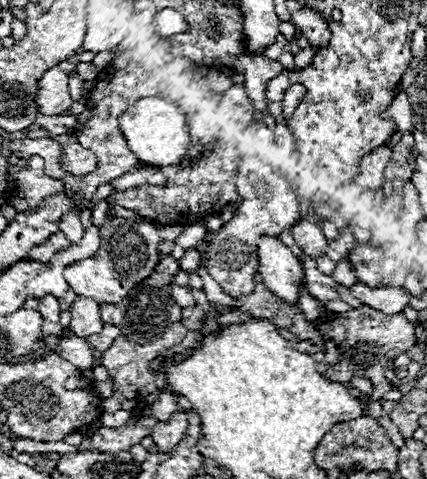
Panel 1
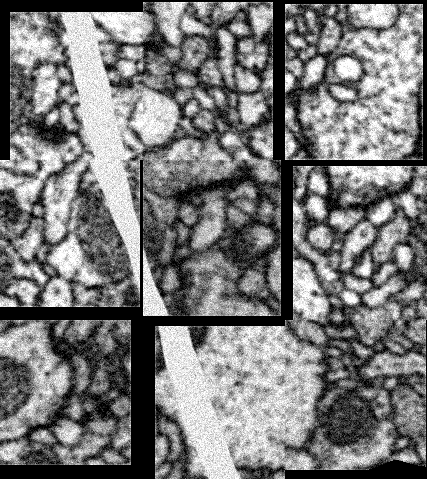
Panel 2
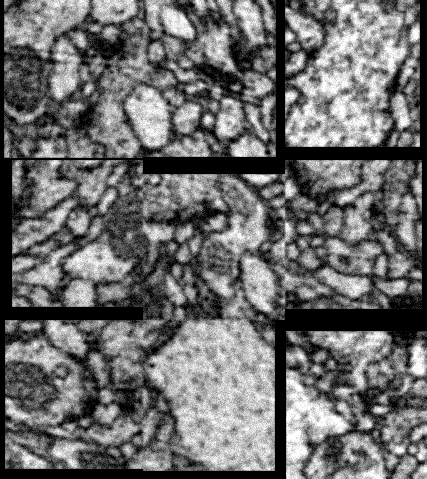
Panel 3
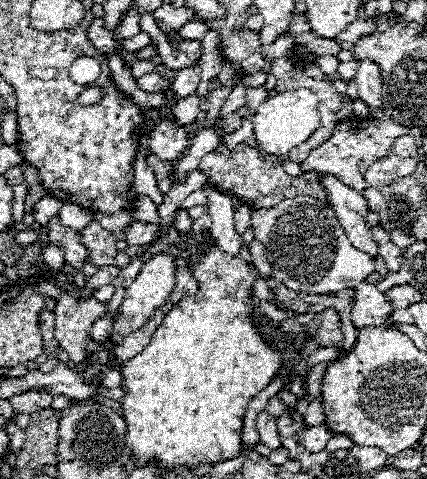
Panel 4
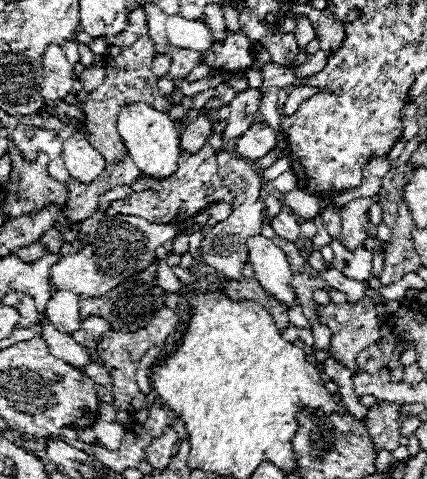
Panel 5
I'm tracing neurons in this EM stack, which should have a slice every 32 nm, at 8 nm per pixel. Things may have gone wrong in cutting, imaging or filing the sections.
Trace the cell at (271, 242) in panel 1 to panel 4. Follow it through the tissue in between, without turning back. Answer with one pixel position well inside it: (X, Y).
(155, 281)

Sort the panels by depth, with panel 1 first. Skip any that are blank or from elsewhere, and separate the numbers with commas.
1, 3, 5, 2, 4

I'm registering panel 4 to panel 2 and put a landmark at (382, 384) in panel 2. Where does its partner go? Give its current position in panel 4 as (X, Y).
(66, 404)

